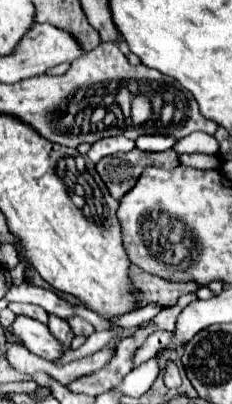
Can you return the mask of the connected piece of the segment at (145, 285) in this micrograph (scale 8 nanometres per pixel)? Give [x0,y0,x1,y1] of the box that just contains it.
[130,264,198,308]

